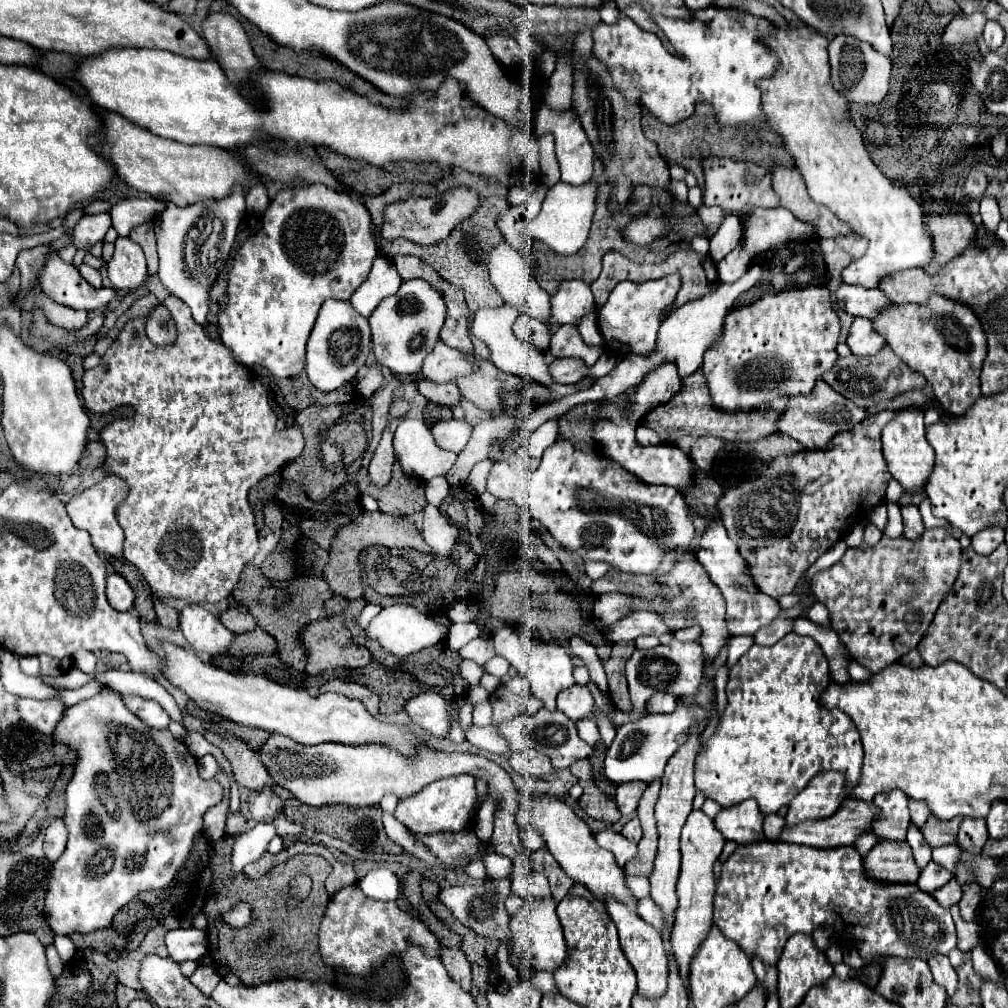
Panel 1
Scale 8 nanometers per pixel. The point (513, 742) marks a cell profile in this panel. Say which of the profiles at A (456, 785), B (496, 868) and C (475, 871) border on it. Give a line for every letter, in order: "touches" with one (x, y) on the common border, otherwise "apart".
A: apart
B: apart
C: apart

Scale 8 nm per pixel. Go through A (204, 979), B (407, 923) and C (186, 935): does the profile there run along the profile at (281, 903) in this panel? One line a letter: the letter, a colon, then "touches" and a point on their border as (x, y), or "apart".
A: touches (216, 971)
B: touches (317, 937)
C: touches (207, 942)

